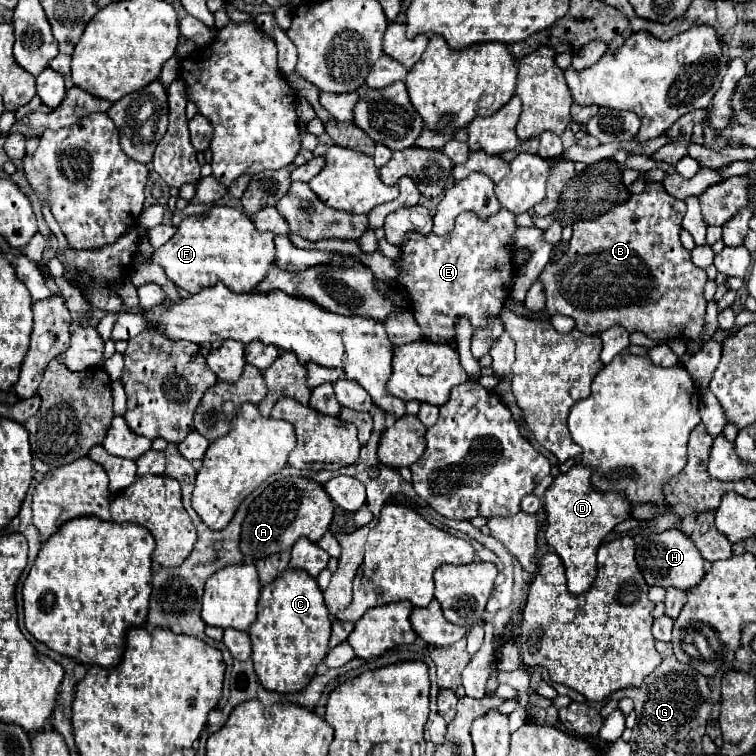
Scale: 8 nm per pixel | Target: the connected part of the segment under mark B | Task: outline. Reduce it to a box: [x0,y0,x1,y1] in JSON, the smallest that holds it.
[539,182,707,342]

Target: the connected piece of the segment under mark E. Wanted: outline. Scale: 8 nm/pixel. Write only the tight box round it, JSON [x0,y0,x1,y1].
[395,208,517,344]

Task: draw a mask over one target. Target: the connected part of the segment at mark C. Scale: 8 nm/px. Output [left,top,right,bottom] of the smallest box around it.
[249,568,331,694]

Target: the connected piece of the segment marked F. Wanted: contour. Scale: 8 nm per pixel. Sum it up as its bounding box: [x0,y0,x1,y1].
[151,206,275,294]

